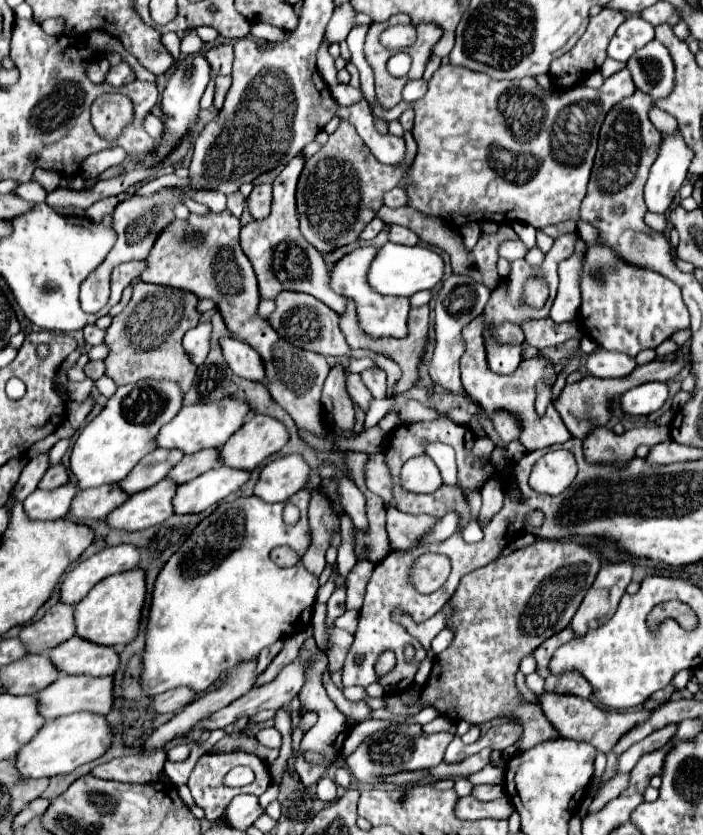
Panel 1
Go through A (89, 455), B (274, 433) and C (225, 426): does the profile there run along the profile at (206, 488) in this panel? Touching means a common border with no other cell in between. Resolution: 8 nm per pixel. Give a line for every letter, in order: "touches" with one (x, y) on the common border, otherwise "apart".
A: apart
B: touches (233, 467)
C: apart

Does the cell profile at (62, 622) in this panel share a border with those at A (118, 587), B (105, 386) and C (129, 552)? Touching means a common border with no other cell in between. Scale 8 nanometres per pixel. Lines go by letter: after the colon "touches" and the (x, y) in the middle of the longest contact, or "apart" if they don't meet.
A: touches (75, 619)
B: apart
C: touches (67, 602)

